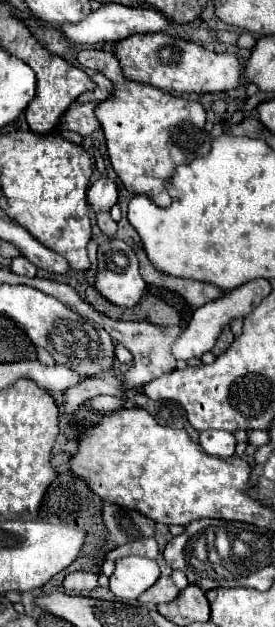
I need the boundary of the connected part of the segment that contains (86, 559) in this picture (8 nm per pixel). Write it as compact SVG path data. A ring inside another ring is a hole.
M56 454L56 456L52 458L52 468L54 468L56 472L60 472L60 474L58 474L58 478L50 484L50 488L46 490L44 500L42 500L42 508L40 508L40 512L38 512L38 518L44 520L44 516L46 516L50 522L76 524L76 526L80 526L82 530L86 530L88 536L86 536L86 540L84 540L84 546L82 546L82 550L80 550L78 560L74 560L74 562L70 564L70 568L66 568L64 572L56 574L50 582L46 582L46 584L42 586L42 592L46 592L46 594L52 592L52 590L58 590L60 584L62 584L62 578L64 578L66 574L70 574L70 572L76 572L76 570L96 572L94 558L96 558L96 554L98 554L98 550L102 548L104 538L106 538L104 522L102 522L102 516L100 516L100 512L102 512L102 500L100 500L94 492L88 490L88 486L86 486L86 482L84 482L82 478L78 478L78 476L74 476L74 474L70 472L68 462L70 462L70 454Z

